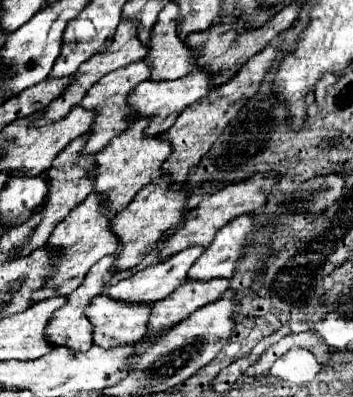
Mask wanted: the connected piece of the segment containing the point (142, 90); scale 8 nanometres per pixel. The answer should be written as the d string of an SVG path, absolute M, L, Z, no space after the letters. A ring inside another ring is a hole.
M195 67L187 77L181 77L181 79L175 79L175 81L161 81L161 83L143 81L141 85L137 85L129 93L127 105L129 105L131 113L135 113L135 117L149 117L151 119L151 123L147 125L147 135L145 137L153 137L153 135L165 133L175 123L175 117L185 107L197 103L209 91L211 91L211 73L205 73L203 69Z

